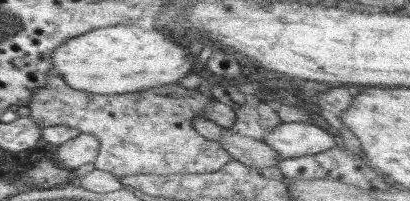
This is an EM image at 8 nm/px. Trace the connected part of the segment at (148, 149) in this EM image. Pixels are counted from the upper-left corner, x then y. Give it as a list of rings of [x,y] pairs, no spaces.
[[[50,74],[45,86],[38,88],[27,104],[31,111],[29,117],[39,124],[41,130],[54,125],[64,125],[79,130],[79,133],[91,134],[100,142],[98,155],[95,157],[96,169],[110,172],[116,177],[131,174],[199,174],[217,172],[224,164],[233,160],[232,156],[220,145],[219,141],[207,140],[199,136],[193,128],[193,118],[204,116],[204,108],[216,100],[197,89],[184,89],[178,83],[151,88],[139,94],[128,92],[120,95],[102,95],[75,90],[59,74]]]

